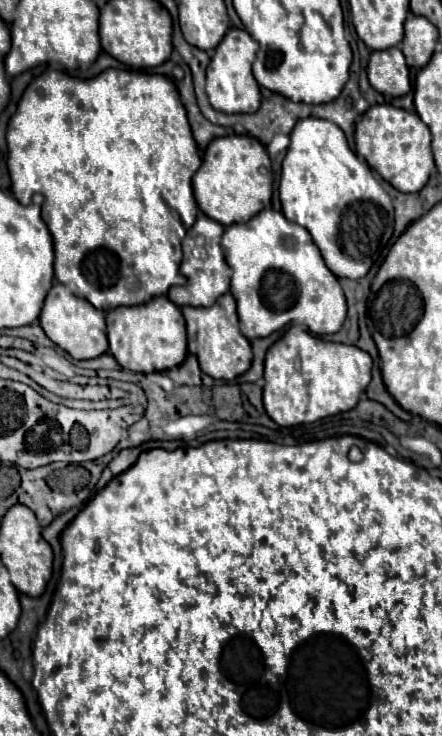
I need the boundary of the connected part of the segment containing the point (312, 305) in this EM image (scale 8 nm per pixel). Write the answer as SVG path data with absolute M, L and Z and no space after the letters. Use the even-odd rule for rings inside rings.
M261 210L253 220L245 224L231 224L225 228L223 234L223 248L227 264L233 268L231 276L231 292L237 300L237 314L239 314L239 328L245 338L263 338L271 332L287 326L299 324L309 328L313 334L333 334L341 328L347 316L347 304L339 280L331 274L325 266L319 248L311 240L309 232L289 220L281 212L275 210ZM291 236L295 240L295 248L285 248L283 238Z

